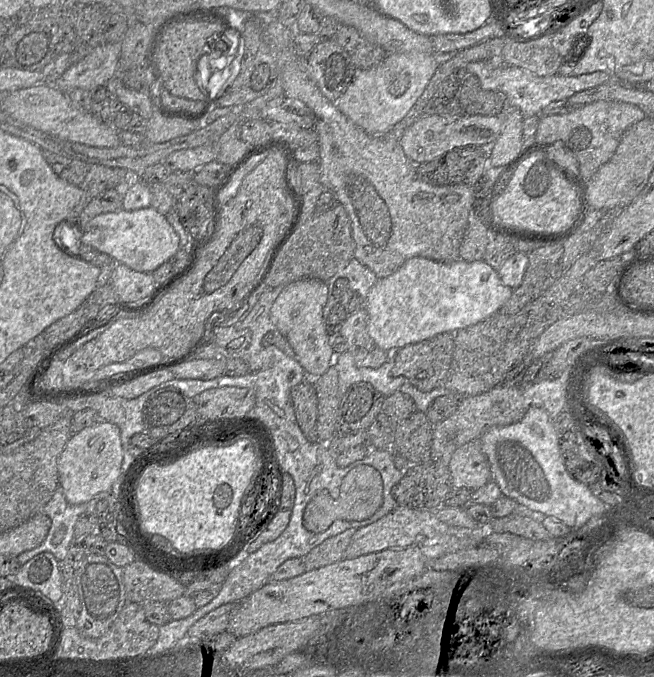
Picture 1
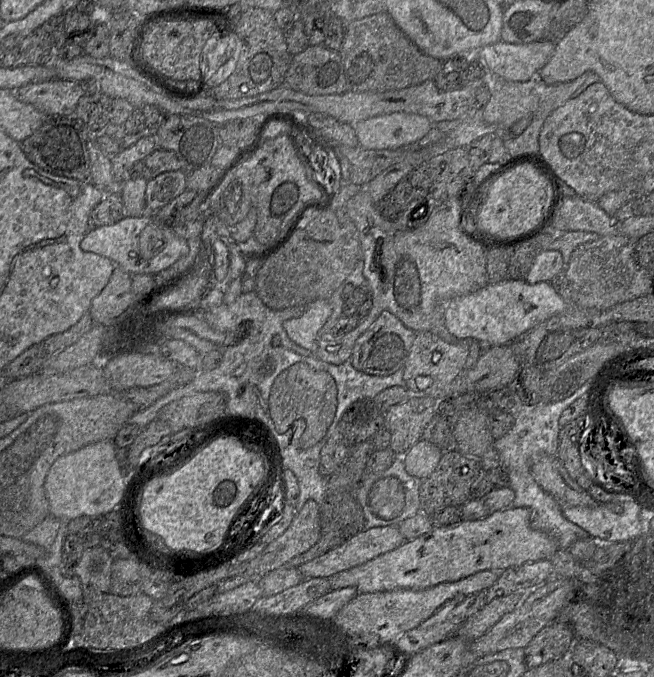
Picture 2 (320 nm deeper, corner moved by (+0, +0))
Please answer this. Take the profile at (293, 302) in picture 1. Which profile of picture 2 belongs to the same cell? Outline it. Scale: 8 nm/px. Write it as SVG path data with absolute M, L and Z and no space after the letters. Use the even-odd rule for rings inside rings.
M327 299L314 300L304 305L304 308L298 318L286 321L284 327L293 341L317 357L320 330L331 308Z

